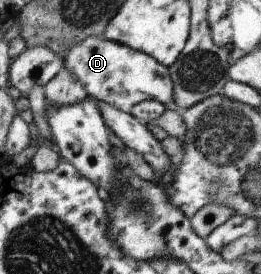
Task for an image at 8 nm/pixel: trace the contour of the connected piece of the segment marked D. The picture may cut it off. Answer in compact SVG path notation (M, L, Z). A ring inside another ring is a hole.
M89 36L83 41L73 44L73 47L67 51L63 63L64 67L67 67L77 77L77 81L83 85L83 89L88 95L91 98L96 98L99 103L111 104L113 107L123 107L123 105L133 107L142 101L151 100L159 101L159 103L163 103L167 107L174 108L173 79L171 79L169 69L146 53L132 50L126 45L105 41L100 37Z

